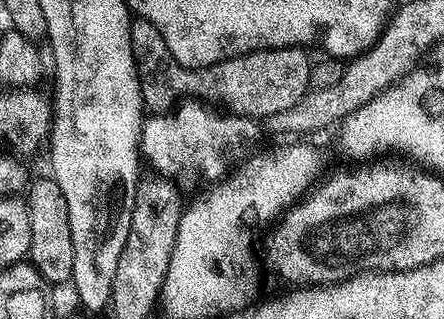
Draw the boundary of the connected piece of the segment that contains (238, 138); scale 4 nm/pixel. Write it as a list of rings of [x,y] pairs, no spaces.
[[[187,97],[166,113],[151,113],[144,118],[139,150],[145,163],[155,170],[152,172],[176,184],[195,187],[202,179],[224,178],[252,154],[251,146],[259,139],[258,122],[250,115],[222,115],[211,107],[198,98]]]

